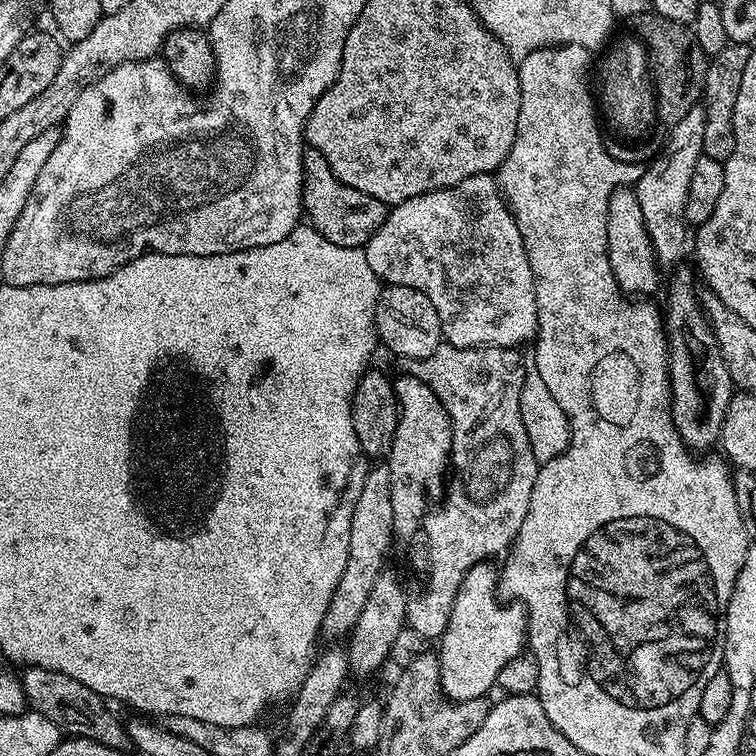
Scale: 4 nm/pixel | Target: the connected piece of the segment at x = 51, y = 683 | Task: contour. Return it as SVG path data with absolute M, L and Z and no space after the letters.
M29 665L21 673L24 698L31 711L42 714L59 726L63 733L71 737L84 737L88 741L98 742L99 745L109 746L121 752L127 751L131 744L125 723L108 708L109 703L105 697L96 691L90 690L82 682L69 678L49 668Z

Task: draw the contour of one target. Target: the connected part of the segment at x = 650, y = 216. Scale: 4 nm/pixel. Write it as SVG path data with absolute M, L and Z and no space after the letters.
M695 106L684 118L667 129L668 137L664 140L664 149L652 160L649 168L645 167L634 185L638 207L642 209L642 222L646 222L646 234L650 234L652 249L656 255L656 263L661 269L671 270L681 263L686 255L686 249L680 245L680 228L686 223L684 211L686 210L686 194L690 194L690 178L694 174L694 165L698 158L704 155L702 146L703 133L706 130L706 114L703 107Z

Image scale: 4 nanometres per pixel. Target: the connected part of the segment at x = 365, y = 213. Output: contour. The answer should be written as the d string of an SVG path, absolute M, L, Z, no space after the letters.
M308 148L304 153L304 212L310 219L311 227L321 232L326 240L343 248L359 248L382 226L389 209L378 198L354 190L354 186L341 184L332 173L326 158L318 150Z

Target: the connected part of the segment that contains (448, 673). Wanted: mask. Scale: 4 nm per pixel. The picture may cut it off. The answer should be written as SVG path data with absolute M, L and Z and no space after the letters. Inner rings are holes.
M492 562L474 566L466 578L462 578L462 586L458 586L458 595L454 598L454 610L450 610L450 622L446 622L444 635L439 637L438 655L441 666L441 686L443 695L450 700L469 700L479 696L487 697L488 691L496 688L498 670L510 662L510 658L520 655L526 648L528 617L524 609L516 602L502 602L498 595L498 568Z

